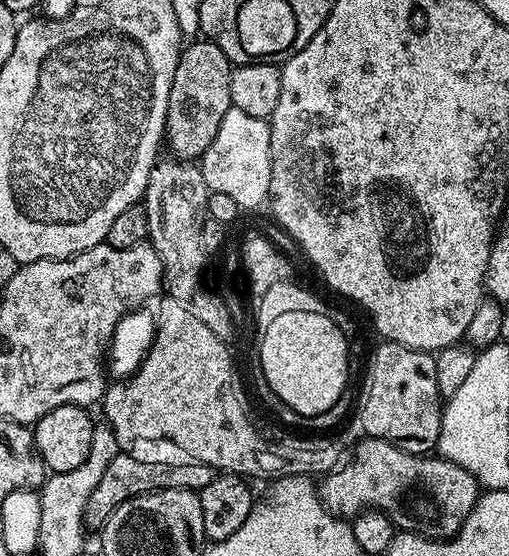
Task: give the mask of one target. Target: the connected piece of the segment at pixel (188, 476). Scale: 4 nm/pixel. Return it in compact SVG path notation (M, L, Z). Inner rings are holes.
M121 454L106 466L106 474L102 474L102 482L94 486L90 498L86 502L84 510L84 527L88 530L99 530L114 514L122 502L126 502L131 496L141 496L147 492L157 492L160 488L190 488L199 490L204 488L214 475L214 469L209 464L197 462L184 462L188 464L155 464L152 460L139 460L136 456Z

